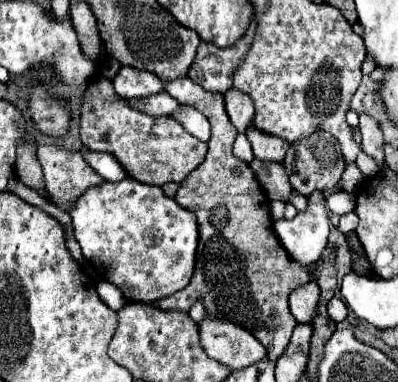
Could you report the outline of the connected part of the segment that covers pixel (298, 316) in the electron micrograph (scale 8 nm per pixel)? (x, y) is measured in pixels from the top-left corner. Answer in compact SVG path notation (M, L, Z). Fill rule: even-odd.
M309 282L309 284L291 292L289 308L291 308L291 314L295 316L295 320L299 324L311 324L311 320L315 318L319 294L321 292L319 292L319 286L315 282Z

